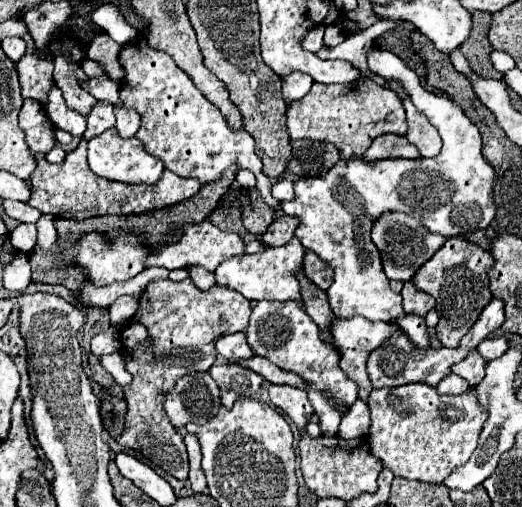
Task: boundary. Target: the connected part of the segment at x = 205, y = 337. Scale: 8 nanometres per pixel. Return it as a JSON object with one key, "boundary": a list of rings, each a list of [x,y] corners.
{"boundary":[[[154,280],[140,296],[140,308],[134,316],[142,322],[152,338],[150,352],[124,354],[126,368],[134,376],[132,384],[124,386],[124,398],[128,402],[128,412],[124,420],[124,430],[116,442],[124,448],[140,452],[138,456],[154,468],[168,472],[170,476],[184,480],[188,476],[188,456],[182,436],[168,422],[164,412],[164,398],[178,378],[192,372],[206,372],[216,362],[216,340],[226,334],[242,332],[248,326],[252,306],[236,290],[214,286],[208,292],[198,290],[192,280],[172,282]]]}

